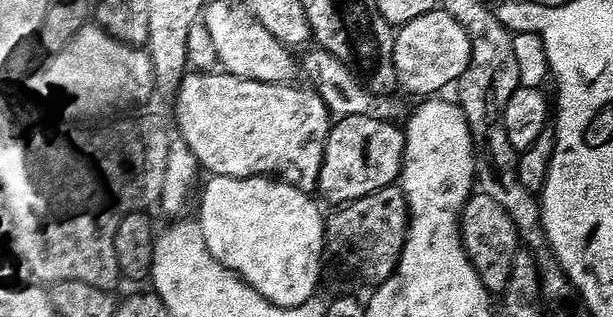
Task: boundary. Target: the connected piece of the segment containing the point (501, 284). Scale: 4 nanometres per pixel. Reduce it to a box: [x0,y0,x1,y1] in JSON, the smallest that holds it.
[460,192,518,294]

